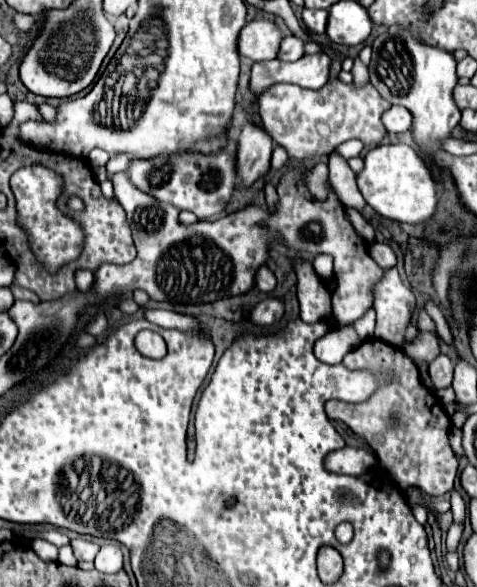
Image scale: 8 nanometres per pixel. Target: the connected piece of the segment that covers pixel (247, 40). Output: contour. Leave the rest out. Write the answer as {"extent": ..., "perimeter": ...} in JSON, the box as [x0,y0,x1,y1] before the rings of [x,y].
{"extent":[237,19,281,61],"perimeter":[[[269,19],[249,21],[239,31],[237,51],[243,57],[249,57],[253,61],[267,61],[275,59],[281,43],[281,31],[279,27]]]}

